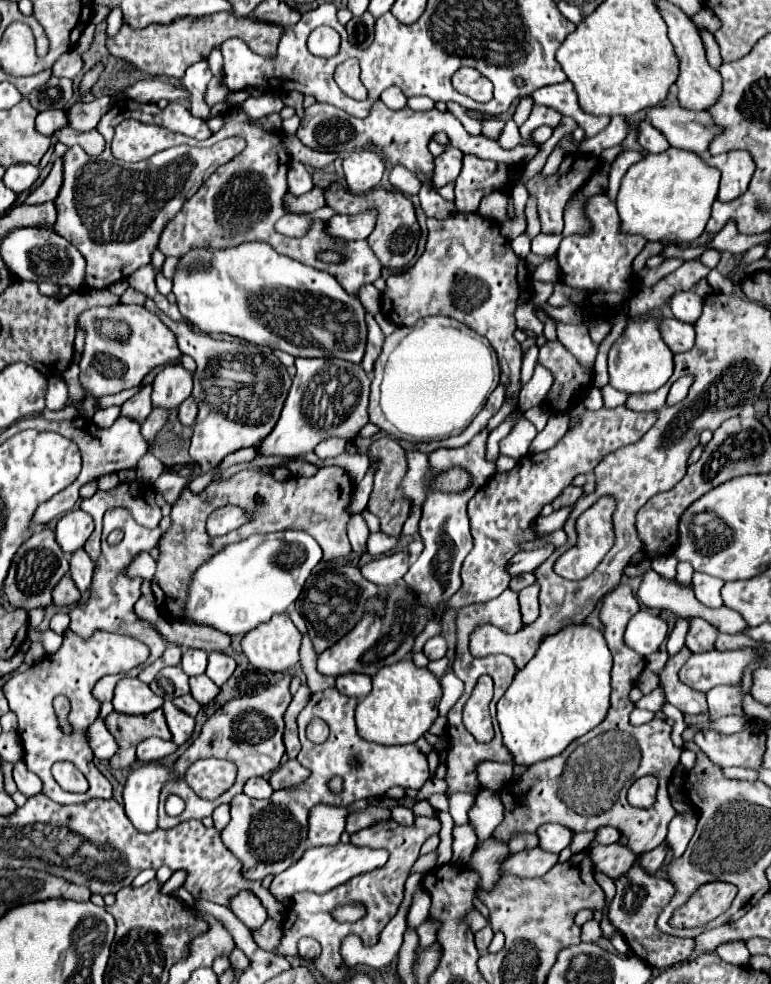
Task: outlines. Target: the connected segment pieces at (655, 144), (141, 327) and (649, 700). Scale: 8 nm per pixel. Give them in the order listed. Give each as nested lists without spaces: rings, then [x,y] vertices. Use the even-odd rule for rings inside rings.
[[[646,120],[638,122],[636,130],[638,130],[638,144],[648,152],[664,152],[670,146],[668,140],[654,126],[648,126]]]
[[[114,304],[110,308],[92,308],[84,312],[78,322],[86,328],[86,346],[80,358],[80,384],[86,390],[86,394],[102,398],[116,392],[122,392],[126,388],[138,386],[142,378],[156,366],[176,362],[180,358],[180,350],[176,346],[174,332],[148,308],[134,306],[134,304]],[[96,320],[120,320],[130,328],[130,334],[124,342],[108,340],[100,334]]]
[[[658,686],[652,694],[648,694],[648,696],[640,698],[638,702],[634,702],[634,706],[636,706],[636,708],[642,708],[642,710],[658,712],[658,710],[660,710],[660,706],[662,706],[664,702],[666,702],[666,700],[664,700],[664,696],[662,696],[662,688]]]

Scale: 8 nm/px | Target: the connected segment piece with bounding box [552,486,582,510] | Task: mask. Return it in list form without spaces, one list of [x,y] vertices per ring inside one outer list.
[[[576,486],[564,488],[562,494],[552,502],[552,504],[554,504],[554,510],[558,510],[558,508],[562,508],[562,506],[572,506],[580,496],[582,496],[582,488],[576,488]]]

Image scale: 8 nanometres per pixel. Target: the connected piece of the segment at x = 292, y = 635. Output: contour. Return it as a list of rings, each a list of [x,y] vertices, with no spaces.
[[[278,614],[250,630],[242,640],[242,650],[256,668],[286,672],[300,662],[300,642],[302,634],[294,622]]]

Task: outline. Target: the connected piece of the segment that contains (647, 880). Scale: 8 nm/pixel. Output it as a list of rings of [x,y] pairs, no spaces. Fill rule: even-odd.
[[[632,866],[628,874],[616,878],[616,896],[608,908],[608,920],[612,926],[616,926],[624,934],[632,952],[654,968],[674,966],[678,962],[688,960],[694,952],[696,942],[692,938],[676,938],[656,928],[658,916],[662,914],[666,904],[674,898],[674,894],[676,894],[676,888],[672,882],[652,876],[644,872],[640,866]]]

